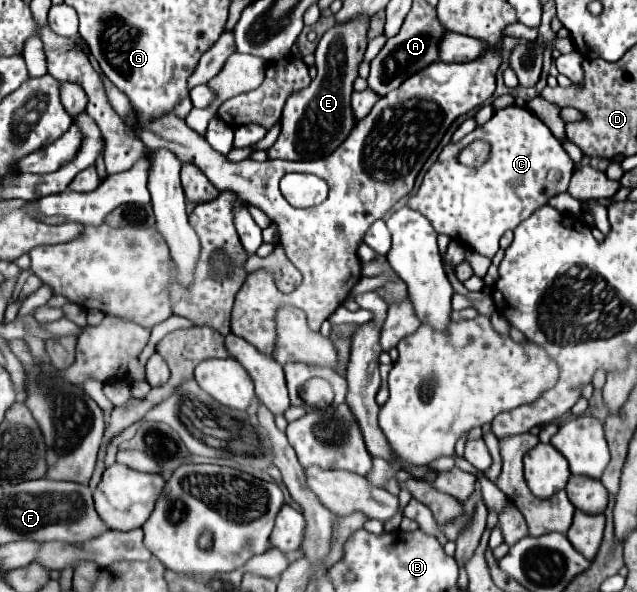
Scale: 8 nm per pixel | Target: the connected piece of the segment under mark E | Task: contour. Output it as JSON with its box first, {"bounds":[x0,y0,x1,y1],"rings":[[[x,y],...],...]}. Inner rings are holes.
{"bounds":[267,21,369,161],"rings":[[[351,21],[347,25],[333,25],[319,41],[315,51],[317,77],[303,91],[293,93],[283,109],[283,129],[279,139],[267,149],[271,159],[285,161],[313,161],[331,155],[355,127],[355,115],[351,113],[351,93],[357,69],[367,49],[369,21]],[[303,115],[303,133],[301,133]]]}

